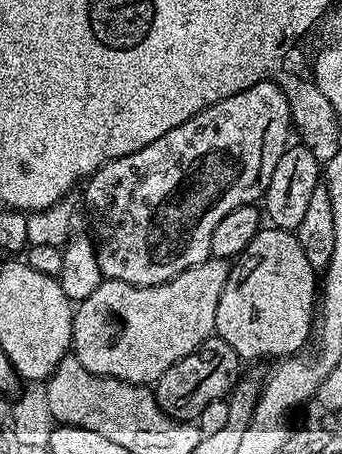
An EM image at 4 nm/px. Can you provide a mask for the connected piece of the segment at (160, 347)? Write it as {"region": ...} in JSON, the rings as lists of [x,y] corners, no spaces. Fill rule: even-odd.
{"region":[[[210,257],[199,265],[150,287],[136,287],[127,281],[102,278],[91,297],[80,300],[73,312],[72,354],[92,375],[106,375],[109,379],[121,379],[125,383],[153,385],[175,361],[187,357],[200,343],[216,332],[215,309],[219,309],[219,297],[223,297],[223,285],[231,270],[230,260]]]}

